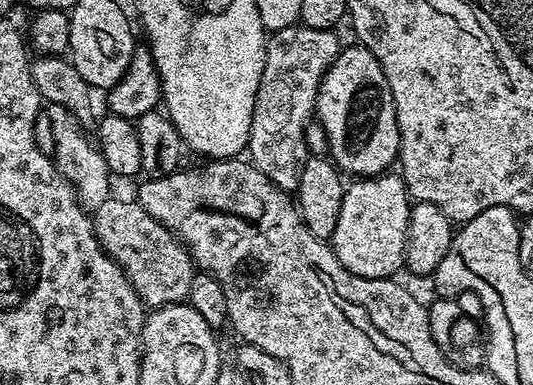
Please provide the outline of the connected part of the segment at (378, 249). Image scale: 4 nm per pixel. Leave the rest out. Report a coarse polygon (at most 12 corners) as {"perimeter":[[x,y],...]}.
{"perimeter":[[402,176],[344,188],[329,244],[353,275],[404,268],[413,201]]}

